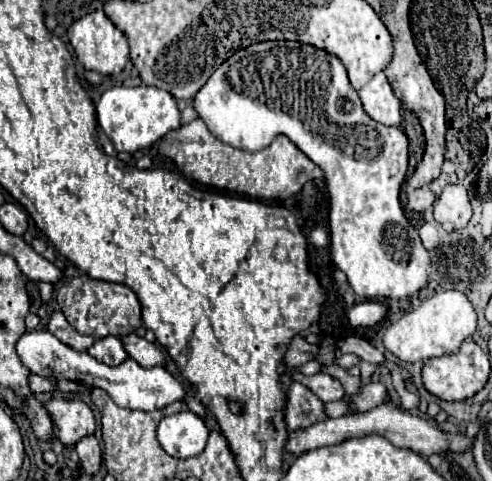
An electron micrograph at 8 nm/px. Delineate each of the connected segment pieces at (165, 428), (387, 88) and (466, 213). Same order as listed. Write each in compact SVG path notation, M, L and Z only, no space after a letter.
M181 411L163 417L157 427L157 439L161 447L173 457L195 457L205 449L209 429L205 421L193 411Z
M377 73L361 91L361 103L365 113L383 125L401 125L401 101L395 97L393 87L389 85L383 73Z
M449 183L435 201L435 219L451 229L463 229L473 215L470 199L463 185Z

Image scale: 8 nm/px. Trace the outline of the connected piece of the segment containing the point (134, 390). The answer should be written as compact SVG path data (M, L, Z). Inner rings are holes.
M27 331L19 343L17 343L17 355L25 363L25 367L31 369L31 373L45 375L49 379L71 379L77 383L83 383L83 387L99 387L109 393L109 397L119 405L127 409L141 409L141 411L155 411L161 409L177 399L185 397L185 385L177 381L165 367L141 367L135 359L127 357L121 365L111 367L97 359L93 359L89 353L81 353L71 349L69 345L61 343L55 335L49 331Z

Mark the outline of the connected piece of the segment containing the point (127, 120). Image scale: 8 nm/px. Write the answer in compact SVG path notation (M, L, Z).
M119 85L107 89L101 95L99 103L95 105L95 113L99 127L113 141L115 149L125 153L135 153L139 149L145 149L155 141L159 141L169 131L181 127L181 115L173 95L169 95L163 89L147 87L147 85L139 85L139 87Z

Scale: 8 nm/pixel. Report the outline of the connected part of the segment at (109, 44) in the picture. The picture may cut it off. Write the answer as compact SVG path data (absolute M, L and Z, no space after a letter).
M93 11L93 13L87 13L85 17L77 19L67 29L67 37L69 37L69 43L71 43L79 63L85 69L97 71L101 75L113 75L113 73L121 73L121 69L129 61L129 45L127 45L125 35L107 19L107 15L103 11Z

